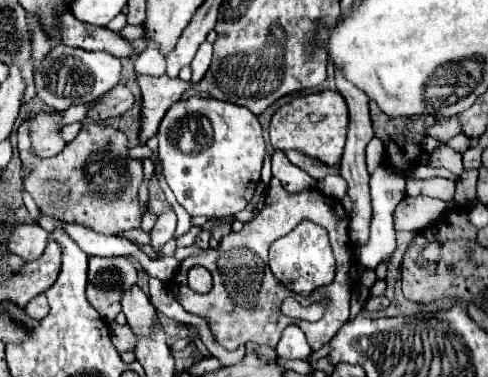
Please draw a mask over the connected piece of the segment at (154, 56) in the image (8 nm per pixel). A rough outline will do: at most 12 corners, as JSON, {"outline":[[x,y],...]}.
{"outline":[[148,48],[134,60],[134,76],[164,76],[164,58]]}

